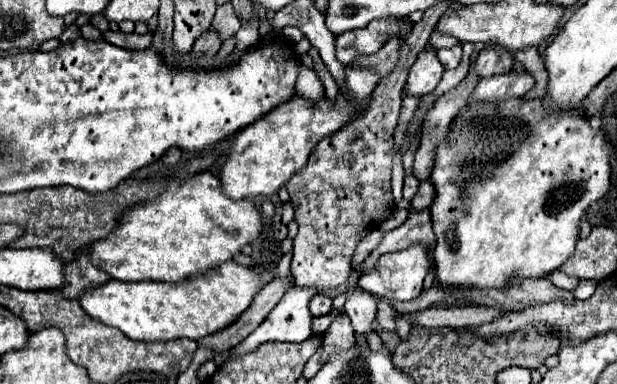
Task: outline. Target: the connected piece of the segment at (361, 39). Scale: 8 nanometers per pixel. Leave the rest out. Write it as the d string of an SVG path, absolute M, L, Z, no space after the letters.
M373 20L367 28L339 34L335 42L337 58L349 66L359 54L375 54L383 46L383 36L399 36L399 28L403 28L403 24L409 24L409 20Z

